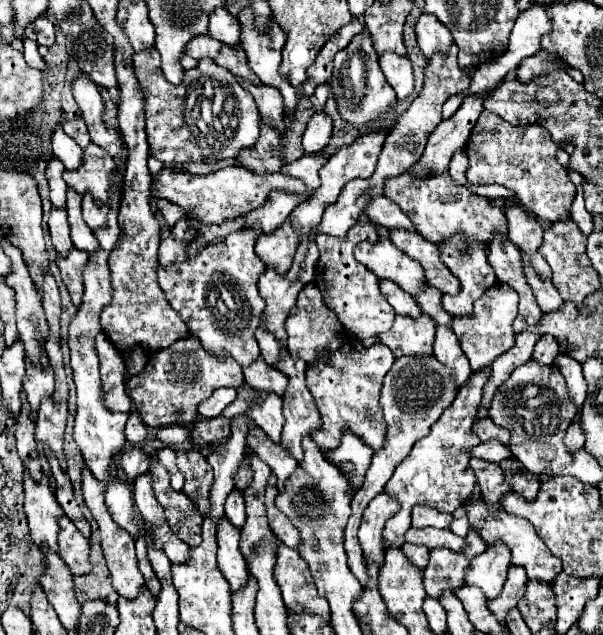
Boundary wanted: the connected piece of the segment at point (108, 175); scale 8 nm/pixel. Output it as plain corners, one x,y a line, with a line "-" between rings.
90,144
84,152
84,166
74,172
64,172
64,180
70,188
74,188
80,196
90,194
94,202
110,204
110,188
114,186
116,162
112,162
110,154
96,144

